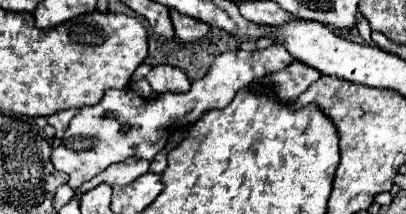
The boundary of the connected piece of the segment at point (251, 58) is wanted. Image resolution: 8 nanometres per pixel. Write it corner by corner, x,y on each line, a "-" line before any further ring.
273,43
267,49
259,51
229,51
219,55
209,67
207,75
193,81
191,89
181,95
159,95
157,99
145,99
133,89
109,89
103,99
93,107
83,107
77,117
71,119
69,129
65,131
65,143
53,149
51,163
57,171
69,175
69,187
77,189
85,181
93,179
113,163
121,163
129,157
151,161
157,151
161,151
173,129
195,123
207,109
227,107
239,87
247,87
253,81
285,69
293,57
289,51

